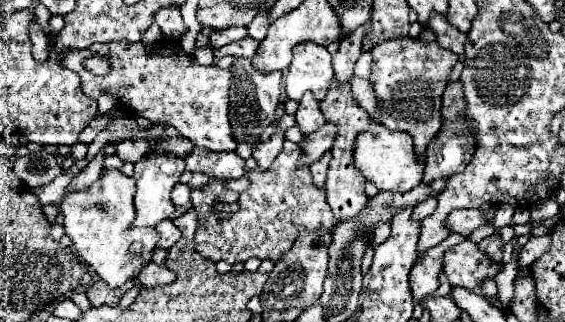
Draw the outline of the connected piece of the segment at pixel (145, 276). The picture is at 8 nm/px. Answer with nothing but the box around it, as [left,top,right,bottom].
[138,263,176,287]

